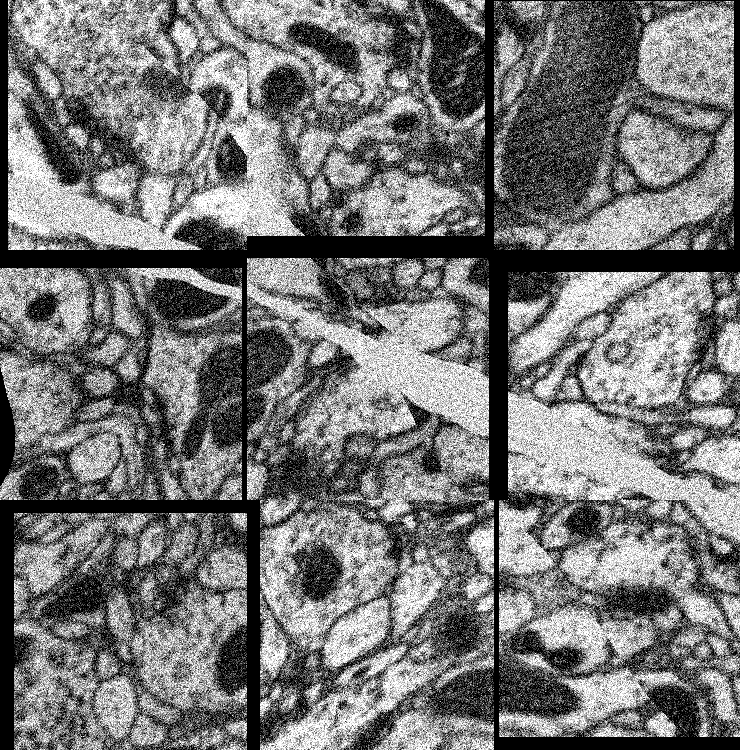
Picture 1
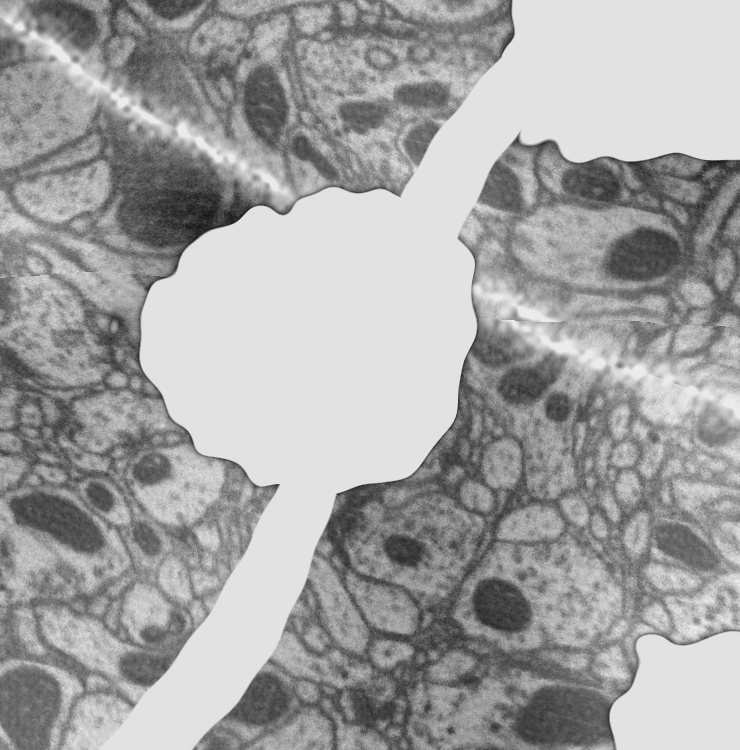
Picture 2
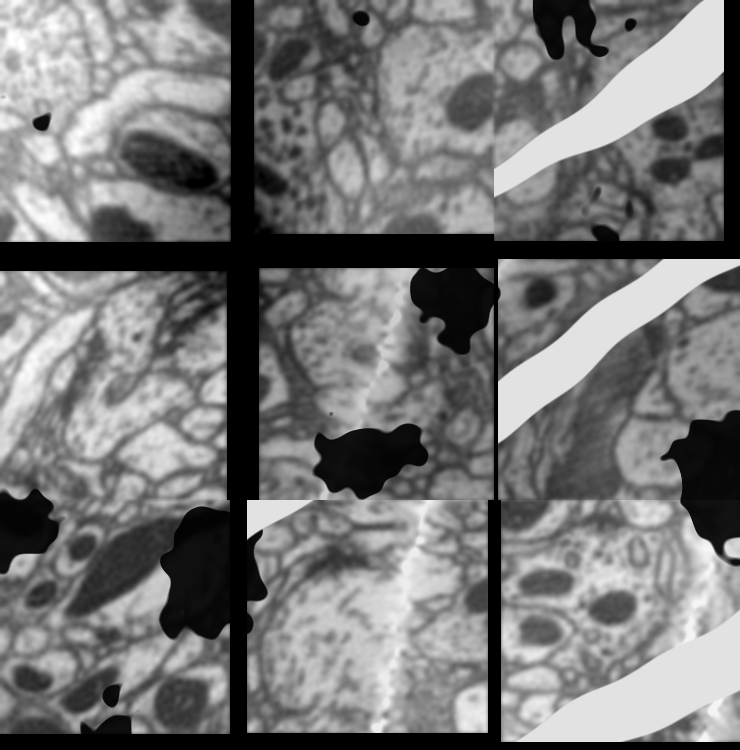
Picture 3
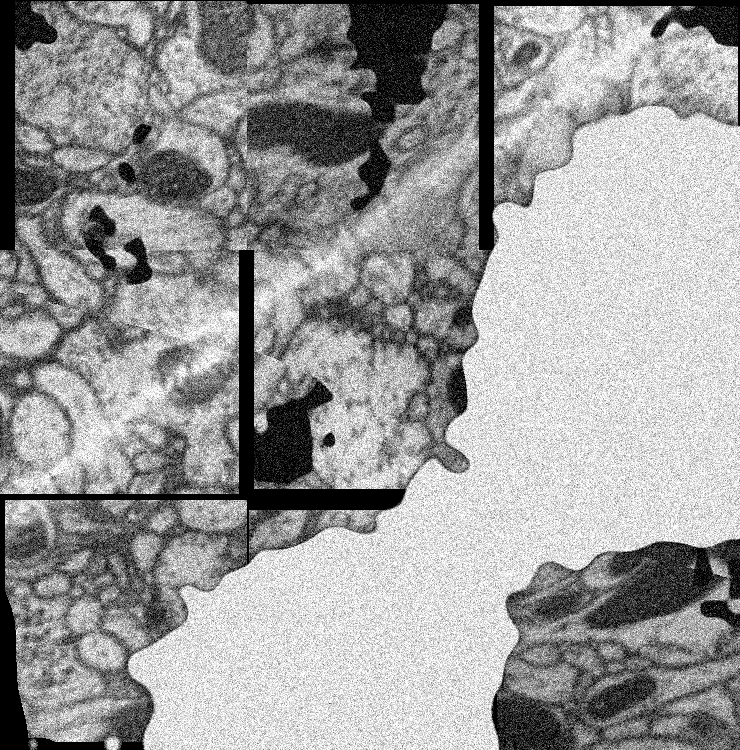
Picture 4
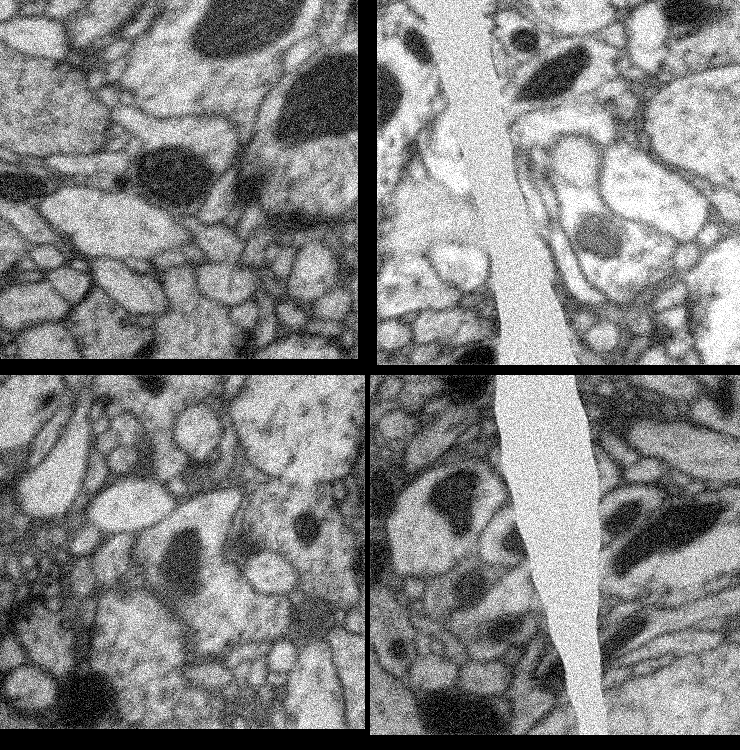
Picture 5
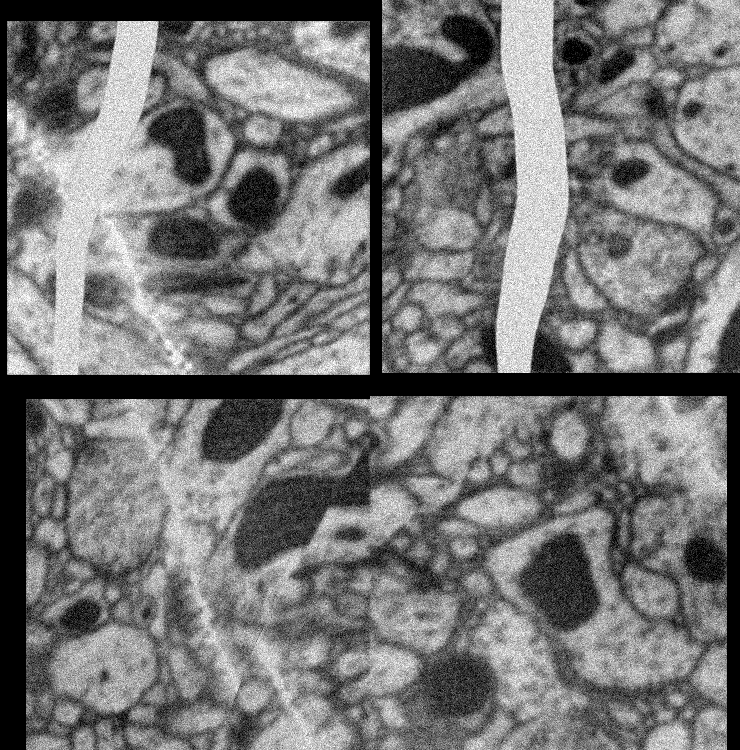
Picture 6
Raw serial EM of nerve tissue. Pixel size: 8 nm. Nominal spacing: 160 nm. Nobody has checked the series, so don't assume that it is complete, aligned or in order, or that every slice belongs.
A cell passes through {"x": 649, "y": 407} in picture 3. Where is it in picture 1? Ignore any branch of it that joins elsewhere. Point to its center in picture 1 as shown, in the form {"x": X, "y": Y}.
{"x": 689, "y": 116}

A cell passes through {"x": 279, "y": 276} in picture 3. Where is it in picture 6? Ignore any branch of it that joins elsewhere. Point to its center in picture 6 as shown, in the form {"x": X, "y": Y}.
{"x": 570, "y": 438}

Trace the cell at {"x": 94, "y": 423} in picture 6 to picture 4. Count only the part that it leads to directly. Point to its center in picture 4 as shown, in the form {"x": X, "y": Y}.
{"x": 104, "y": 5}

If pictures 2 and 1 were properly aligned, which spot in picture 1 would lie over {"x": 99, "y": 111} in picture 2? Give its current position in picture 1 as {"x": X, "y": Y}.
{"x": 632, "y": 71}

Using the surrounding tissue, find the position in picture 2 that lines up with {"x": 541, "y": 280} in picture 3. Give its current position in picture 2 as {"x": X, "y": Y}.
{"x": 207, "y": 38}

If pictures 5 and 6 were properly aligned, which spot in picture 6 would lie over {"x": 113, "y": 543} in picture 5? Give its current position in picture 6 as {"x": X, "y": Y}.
{"x": 503, "y": 540}

